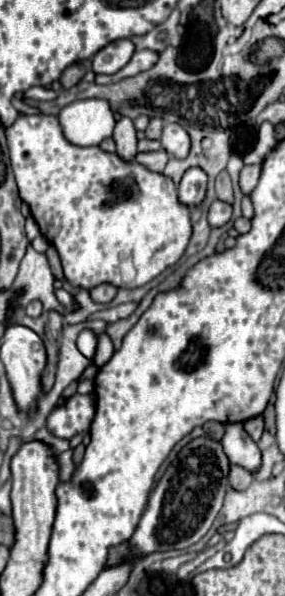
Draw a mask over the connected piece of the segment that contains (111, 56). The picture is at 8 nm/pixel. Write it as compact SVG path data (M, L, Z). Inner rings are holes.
M119 39L109 43L93 57L93 71L95 73L117 73L123 65L129 63L131 55L135 53L135 45L129 39Z

